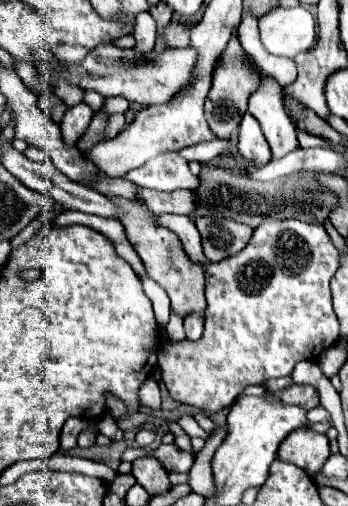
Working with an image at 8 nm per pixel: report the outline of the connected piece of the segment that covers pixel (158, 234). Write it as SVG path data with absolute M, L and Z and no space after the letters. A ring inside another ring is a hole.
M110 197L114 203L118 203L126 215L120 219L126 235L130 239L130 243L134 245L134 249L138 251L146 273L150 279L154 279L160 287L164 287L164 291L170 297L172 303L172 311L180 317L188 317L190 313L200 313L204 315L206 311L206 299L204 299L204 287L206 287L206 267L200 263L192 263L190 257L186 257L184 253L184 245L180 243L180 239L176 237L176 233L152 225L152 221L148 219L148 209L136 201L124 201L118 197Z

